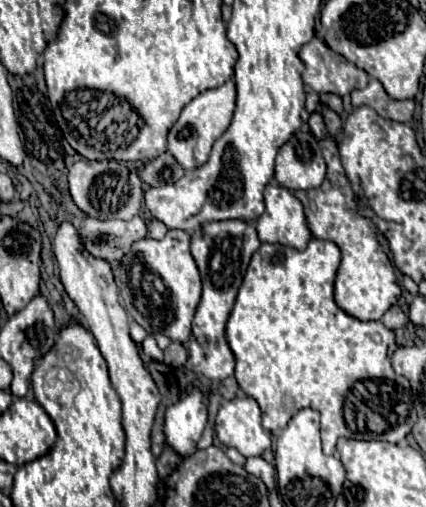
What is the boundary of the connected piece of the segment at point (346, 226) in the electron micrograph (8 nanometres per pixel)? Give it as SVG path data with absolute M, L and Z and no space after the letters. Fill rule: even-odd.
M327 137L321 139L319 145L323 147L323 159L327 163L327 177L321 187L307 189L307 191L295 191L293 195L303 203L305 207L305 219L311 235L315 239L327 239L333 241L341 249L341 265L337 269L335 277L335 303L351 317L359 321L373 321L381 319L383 313L393 307L401 295L401 287L397 283L395 271L387 255L383 253L379 241L377 241L377 229L373 223L363 219L355 207L355 195L351 191L351 185L345 177L345 169L339 159L337 143Z

